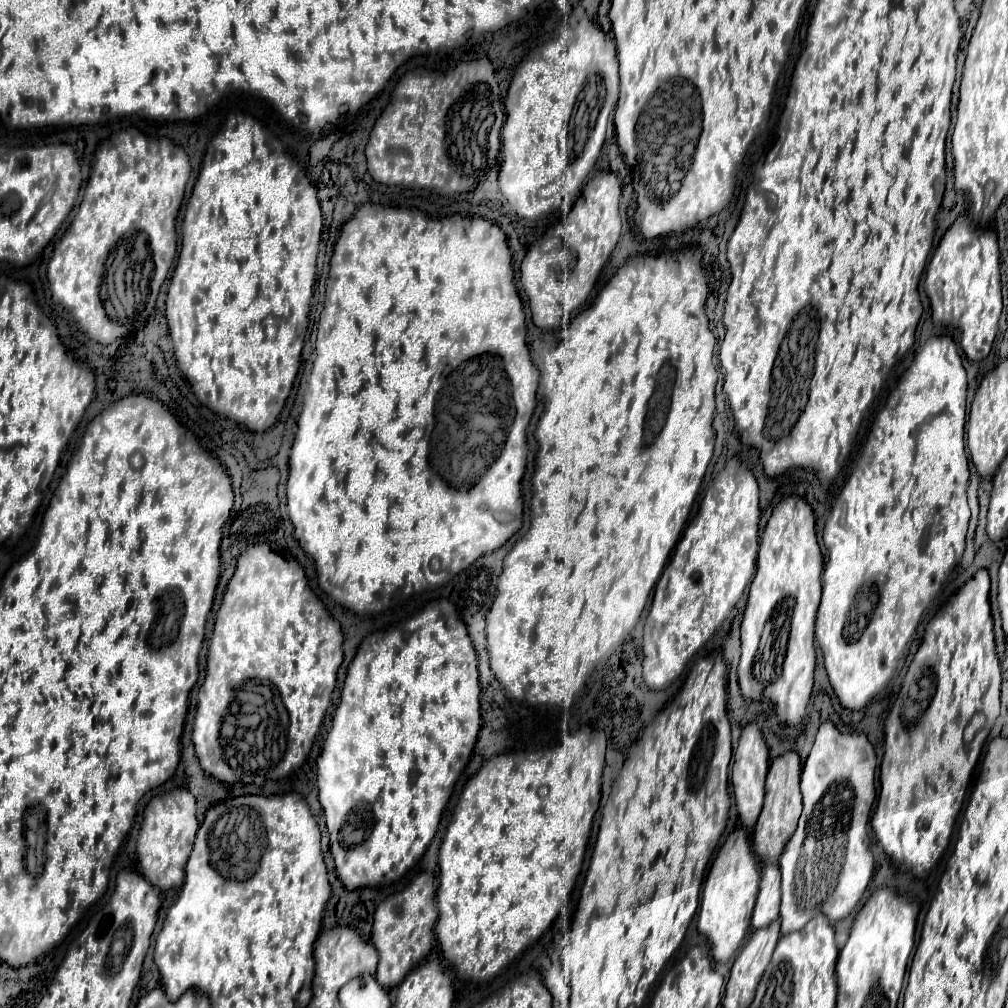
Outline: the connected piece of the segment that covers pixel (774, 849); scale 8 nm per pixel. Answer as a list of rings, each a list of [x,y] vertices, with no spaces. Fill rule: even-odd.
[[[788,751],[770,763],[770,773],[766,777],[766,797],[764,807],[758,817],[758,823],[754,827],[754,853],[760,859],[760,863],[776,863],[784,845],[796,831],[800,811],[802,811],[802,799],[800,799],[800,757],[796,751]]]

